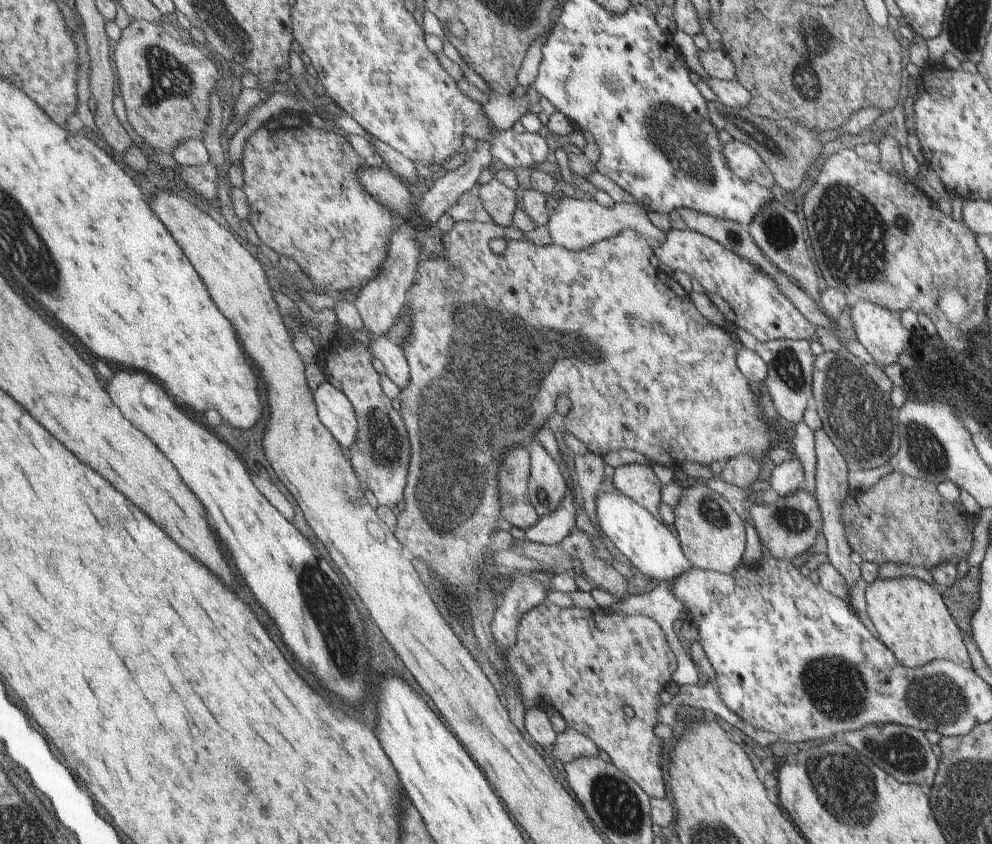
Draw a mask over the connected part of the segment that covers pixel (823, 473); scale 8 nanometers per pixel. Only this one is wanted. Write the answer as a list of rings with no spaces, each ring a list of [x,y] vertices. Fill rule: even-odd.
[[[821,427],[816,428],[813,433],[814,451],[815,451],[815,470],[814,470],[814,490],[816,500],[820,505],[820,513],[822,516],[822,533],[826,540],[826,555],[828,556],[831,566],[836,567],[844,578],[845,584],[849,586],[848,594],[845,600],[849,599],[851,585],[860,578],[859,567],[850,559],[852,550],[846,539],[846,530],[844,529],[844,520],[842,515],[842,505],[848,495],[847,488],[847,471],[857,472],[857,470],[849,470],[847,462],[841,457],[837,448],[831,443],[831,440]]]

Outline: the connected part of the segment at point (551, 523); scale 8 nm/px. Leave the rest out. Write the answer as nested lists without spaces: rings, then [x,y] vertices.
[[[565,483],[568,487],[565,490],[565,497],[560,506],[555,512],[548,514],[548,516],[538,517],[537,522],[531,527],[525,530],[524,538],[534,543],[541,543],[544,545],[554,545],[562,541],[575,527],[575,502],[576,499],[572,495],[572,486],[569,483]]]

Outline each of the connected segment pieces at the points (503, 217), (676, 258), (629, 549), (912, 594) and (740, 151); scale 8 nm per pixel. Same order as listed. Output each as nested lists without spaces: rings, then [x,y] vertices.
[[[493,178],[489,182],[482,184],[477,190],[477,194],[484,211],[489,215],[491,224],[495,224],[498,227],[509,226],[512,224],[511,214],[515,212],[516,202],[515,193],[512,190]]]
[[[670,228],[667,238],[660,245],[654,244],[653,254],[670,272],[679,270],[700,282],[703,294],[715,304],[727,321],[743,328],[758,341],[766,343],[775,339],[796,341],[817,338],[818,326],[809,322],[809,318],[805,318],[805,314],[801,314],[801,310],[797,310],[781,294],[768,275],[708,236],[687,228]]]
[[[603,492],[596,497],[595,506],[601,532],[641,574],[653,580],[669,581],[690,569],[691,562],[684,554],[683,548],[679,548],[678,538],[669,534],[669,530],[661,522],[657,522],[633,499],[620,492]]]
[[[915,577],[875,579],[865,589],[866,613],[875,627],[877,638],[905,667],[917,668],[929,661],[943,659],[971,668],[961,634],[951,620],[939,592]]]
[[[733,139],[725,144],[724,158],[728,168],[741,179],[749,179],[761,186],[771,187],[774,182],[772,174],[760,155],[744,142]]]

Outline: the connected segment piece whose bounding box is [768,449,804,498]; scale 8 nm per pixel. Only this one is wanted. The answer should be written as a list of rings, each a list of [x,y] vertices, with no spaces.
[[[791,449],[790,453],[792,460],[775,466],[771,471],[768,481],[770,484],[770,498],[793,496],[793,493],[799,490],[799,485],[804,481],[800,462]]]

